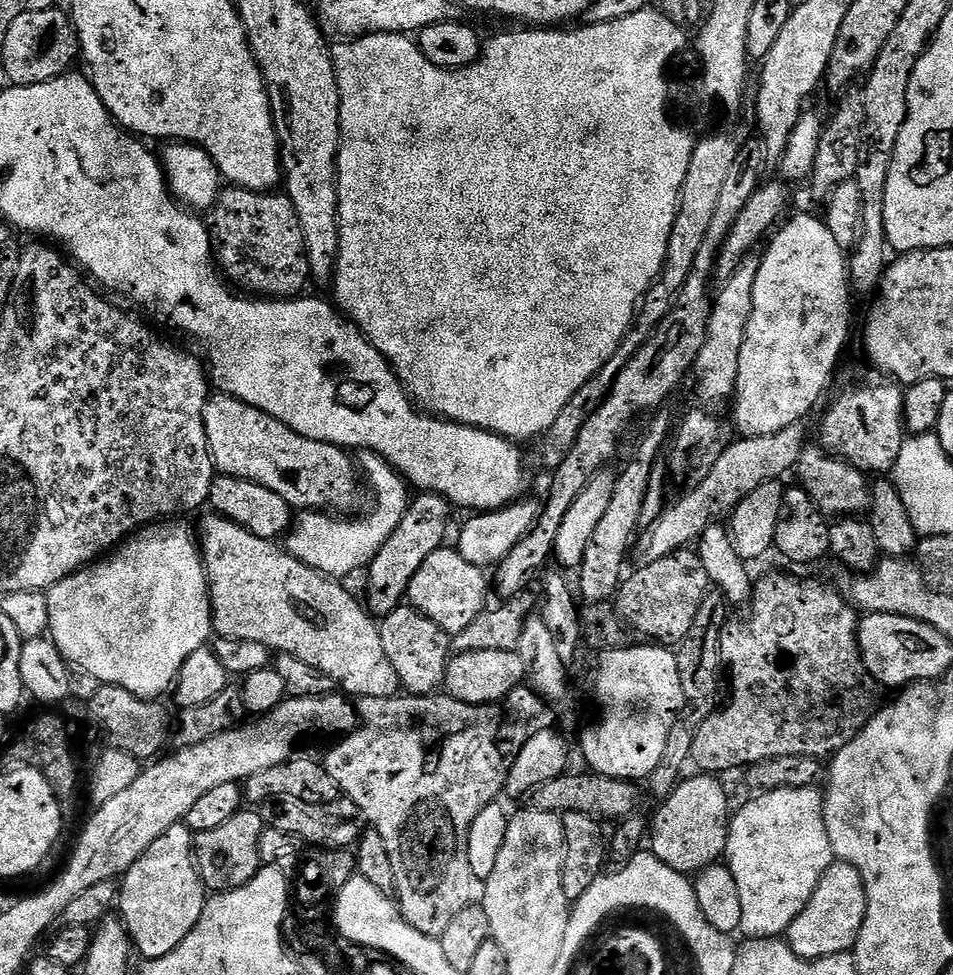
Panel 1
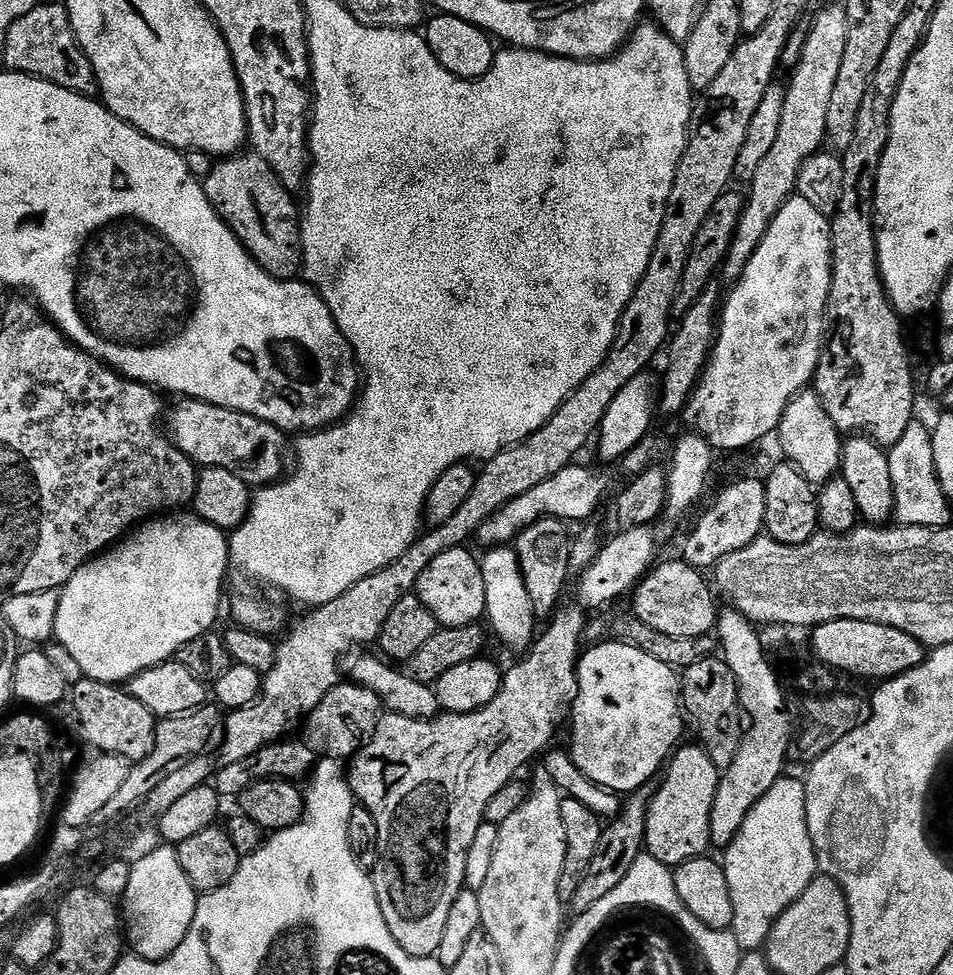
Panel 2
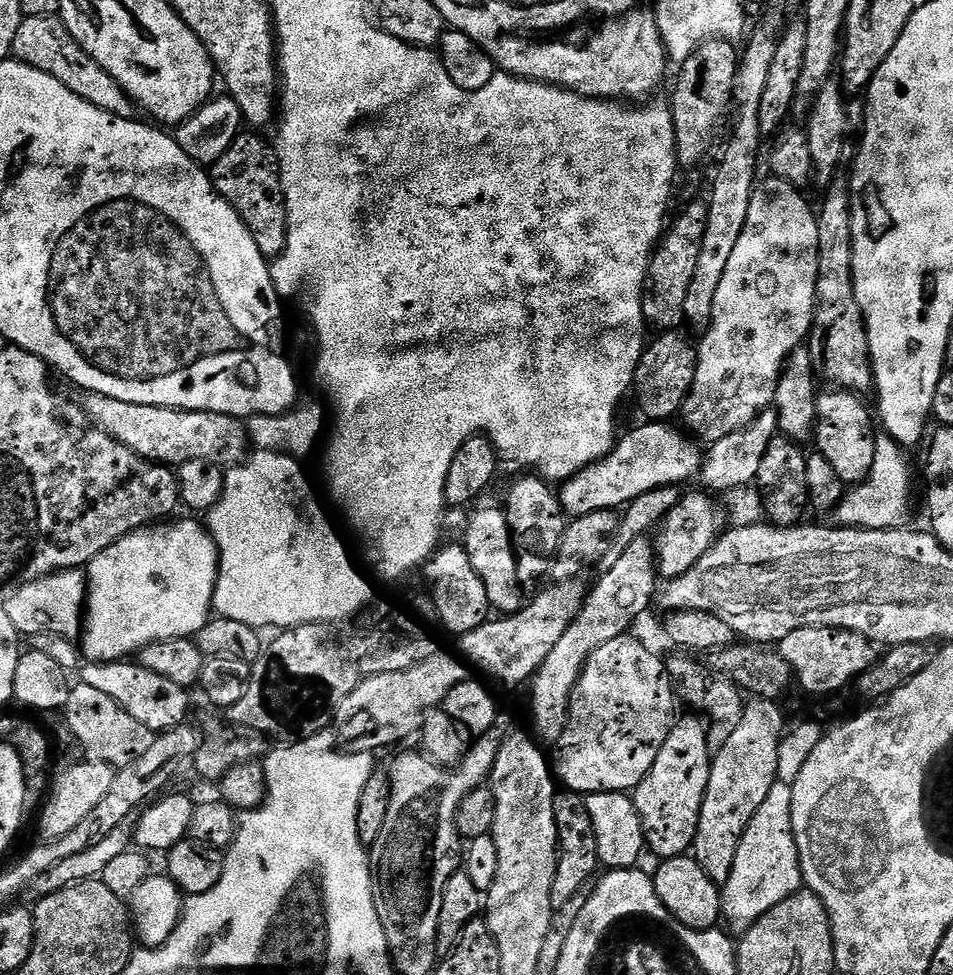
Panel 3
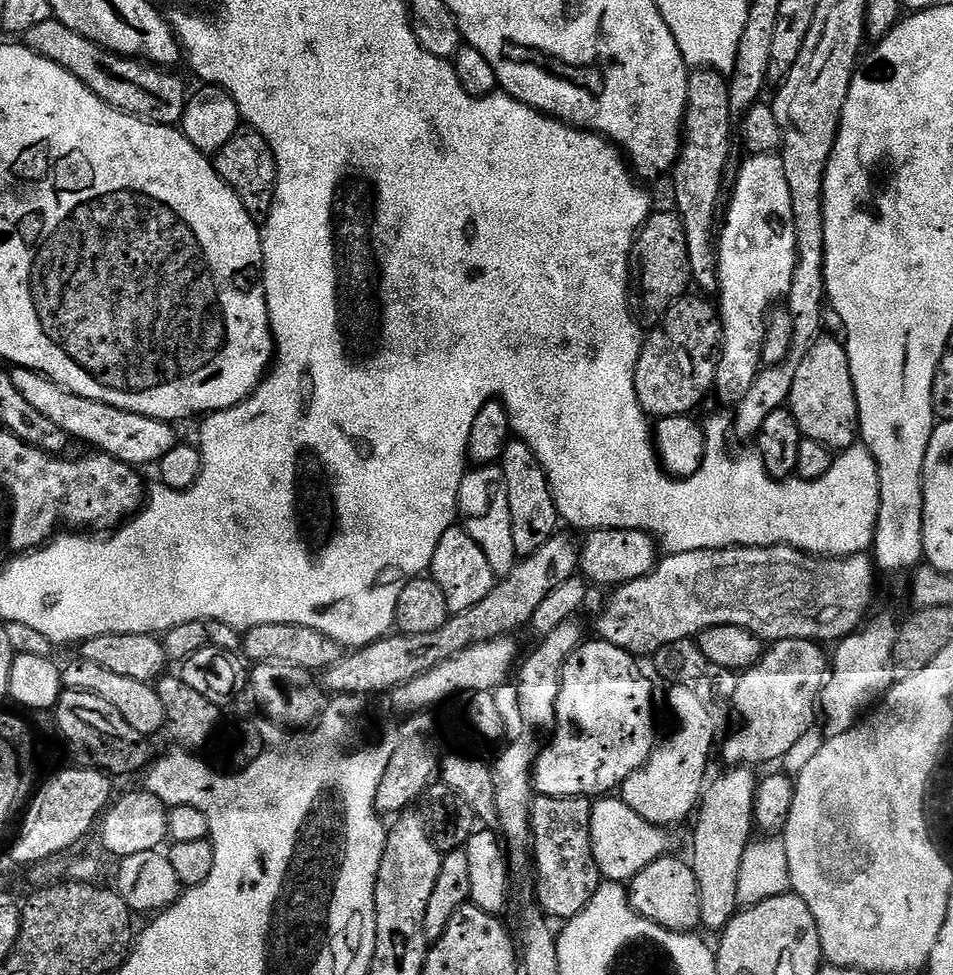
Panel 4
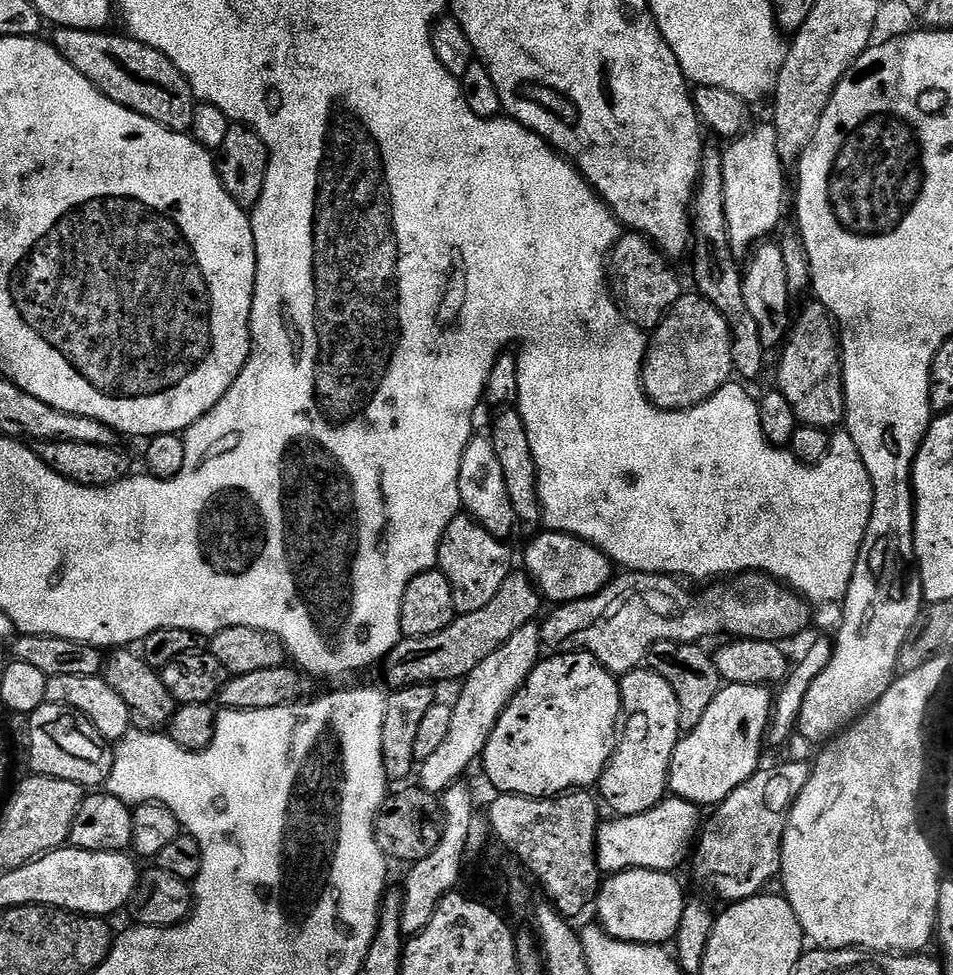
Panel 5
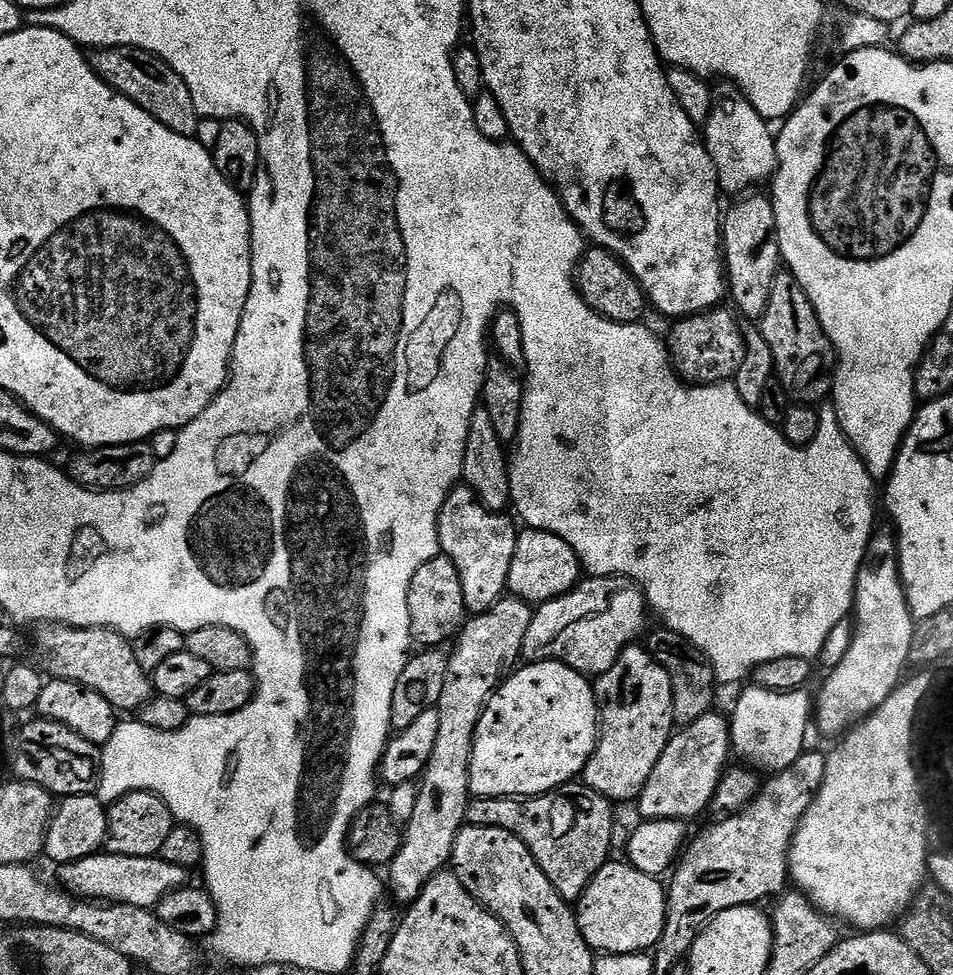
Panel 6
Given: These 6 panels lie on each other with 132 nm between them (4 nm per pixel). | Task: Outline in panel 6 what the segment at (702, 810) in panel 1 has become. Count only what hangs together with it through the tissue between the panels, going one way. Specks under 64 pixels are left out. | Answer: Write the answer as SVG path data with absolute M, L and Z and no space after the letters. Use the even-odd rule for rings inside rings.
M629 646L614 662L614 666L610 666L610 670L595 681L594 687L596 698L602 705L600 740L596 743L596 749L587 766L584 767L583 783L595 792L600 792L607 800L635 801L642 794L650 774L654 774L654 766L658 766L662 750L666 750L674 735L672 724L674 725L676 715L672 697L672 679L660 663L648 653L647 647Z

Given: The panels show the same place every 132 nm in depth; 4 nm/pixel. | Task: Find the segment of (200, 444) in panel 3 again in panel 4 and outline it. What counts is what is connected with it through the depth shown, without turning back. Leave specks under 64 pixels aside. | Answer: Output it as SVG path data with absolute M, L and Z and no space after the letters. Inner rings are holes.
M29 368L11 369L14 386L18 386L18 394L38 410L54 426L58 426L73 441L81 440L89 444L89 449L105 452L115 460L124 464L141 466L140 464L155 465L178 442L178 436L171 423L166 420L155 420L142 414L134 414L126 410L118 410L106 402L94 402L90 398L82 398L62 386L58 386L48 376Z

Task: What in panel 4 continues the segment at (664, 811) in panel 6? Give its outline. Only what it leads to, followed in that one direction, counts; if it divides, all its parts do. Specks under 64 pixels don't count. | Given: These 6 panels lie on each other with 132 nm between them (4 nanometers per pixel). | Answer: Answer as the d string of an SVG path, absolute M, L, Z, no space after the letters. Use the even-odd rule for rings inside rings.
M777 640L752 668L739 673L732 704L740 715L740 729L724 744L724 760L728 766L757 766L780 760L804 735L814 720L814 705L830 671L830 660L819 643L814 640Z

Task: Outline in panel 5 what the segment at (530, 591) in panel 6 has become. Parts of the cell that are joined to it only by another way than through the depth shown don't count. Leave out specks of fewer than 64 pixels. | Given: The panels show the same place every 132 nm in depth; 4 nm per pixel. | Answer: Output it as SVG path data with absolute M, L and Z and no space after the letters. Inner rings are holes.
M544 530L540 533L541 536L529 542L522 568L545 601L553 600L551 603L559 606L575 600L585 600L612 583L614 565L603 550L565 532Z

